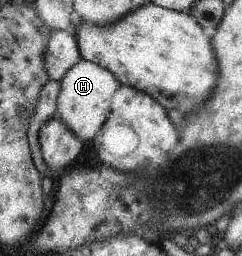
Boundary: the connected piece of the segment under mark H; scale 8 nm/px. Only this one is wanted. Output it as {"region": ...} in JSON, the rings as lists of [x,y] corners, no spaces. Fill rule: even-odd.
{"region":[[[85,59],[70,66],[58,81],[60,90],[54,117],[63,121],[82,141],[91,139],[108,117],[111,97],[119,88],[119,81],[107,69]]]}

